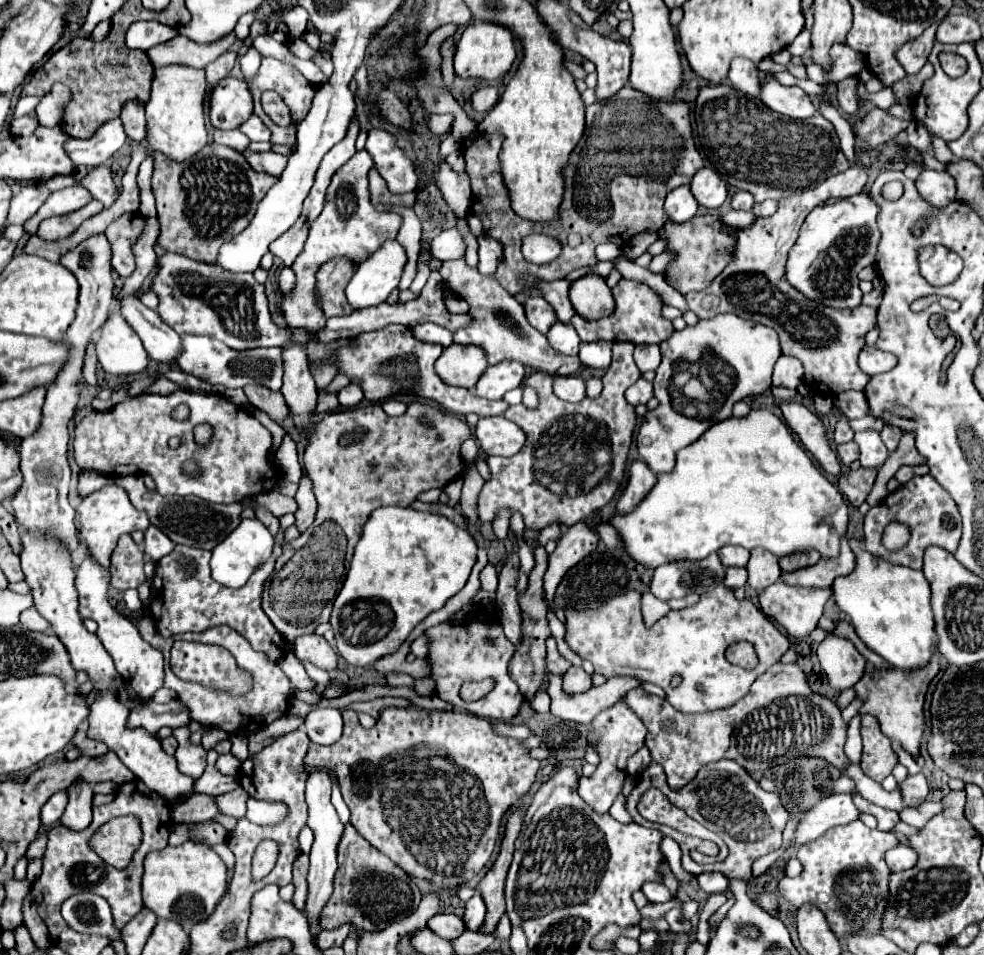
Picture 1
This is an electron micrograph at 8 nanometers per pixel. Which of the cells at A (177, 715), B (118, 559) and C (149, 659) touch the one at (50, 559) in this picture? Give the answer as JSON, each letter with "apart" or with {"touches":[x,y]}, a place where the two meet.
{"A":{"touches":[138,726]},"B":"apart","C":{"touches":[108,654]}}

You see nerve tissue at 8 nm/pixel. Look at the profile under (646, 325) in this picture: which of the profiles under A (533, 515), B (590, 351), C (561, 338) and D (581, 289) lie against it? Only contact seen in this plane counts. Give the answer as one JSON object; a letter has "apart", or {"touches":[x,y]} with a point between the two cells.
{"A":{"touches":[624,340]},"B":{"touches":[597,340]},"C":{"touches":[576,331]},"D":{"touches":[603,316]}}

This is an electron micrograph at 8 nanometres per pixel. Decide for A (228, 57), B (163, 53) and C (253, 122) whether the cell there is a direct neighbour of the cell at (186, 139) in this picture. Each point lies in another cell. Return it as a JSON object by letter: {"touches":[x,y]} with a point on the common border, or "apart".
{"A":{"touches":[206,79]},"B":{"touches":[180,63]},"C":"apart"}

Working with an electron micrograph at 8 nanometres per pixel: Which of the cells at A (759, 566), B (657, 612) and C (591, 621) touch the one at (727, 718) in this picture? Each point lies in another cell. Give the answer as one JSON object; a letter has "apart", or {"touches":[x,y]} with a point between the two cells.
{"A":"apart","B":"apart","C":{"touches":[719,708]}}

